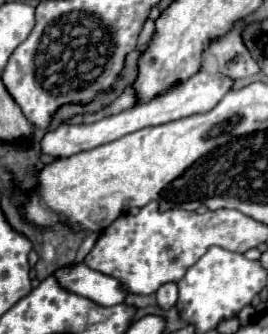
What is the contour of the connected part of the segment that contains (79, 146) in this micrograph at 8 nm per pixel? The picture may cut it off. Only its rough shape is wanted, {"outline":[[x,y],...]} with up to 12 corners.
{"outline":[[199,71],[89,125],[45,133],[43,153],[71,157],[143,127],[211,111],[233,81]]}

